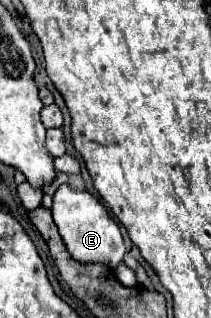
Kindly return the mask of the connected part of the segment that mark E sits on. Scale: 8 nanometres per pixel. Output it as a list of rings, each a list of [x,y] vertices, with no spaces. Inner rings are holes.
[[[61,185],[53,195],[53,219],[59,227],[59,235],[79,263],[99,263],[115,269],[125,255],[125,244],[117,223],[107,215],[107,209],[85,191],[71,191],[67,185]]]

